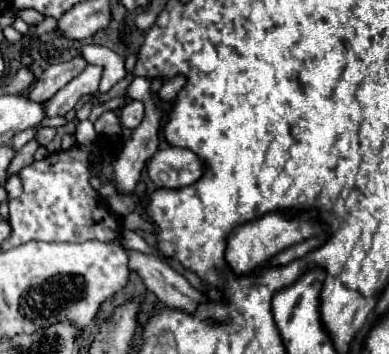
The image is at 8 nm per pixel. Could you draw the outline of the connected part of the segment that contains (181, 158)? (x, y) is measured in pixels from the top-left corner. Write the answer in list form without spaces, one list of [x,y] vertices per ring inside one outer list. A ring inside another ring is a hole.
[[[169,147],[151,157],[147,171],[157,187],[179,189],[199,181],[205,173],[205,163],[191,149]]]

